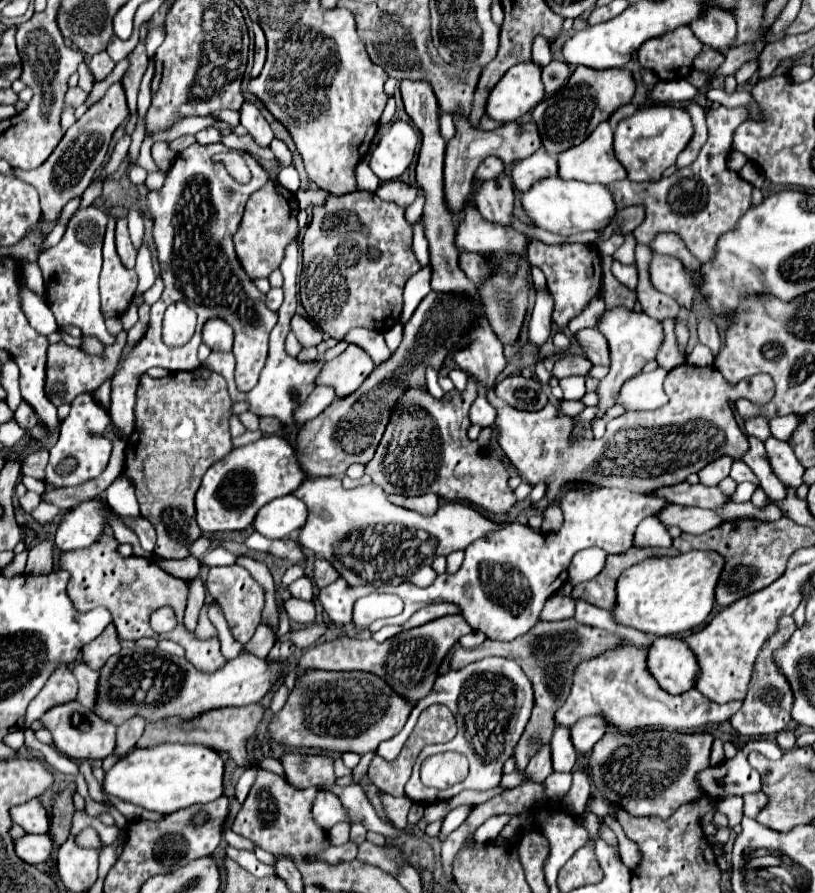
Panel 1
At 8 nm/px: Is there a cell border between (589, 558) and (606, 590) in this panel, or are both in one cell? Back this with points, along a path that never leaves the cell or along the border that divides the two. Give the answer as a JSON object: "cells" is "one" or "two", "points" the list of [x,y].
{"cells":"two","points":[[574,586],[578,585],[578,583],[582,583],[582,581],[589,581],[591,578],[596,577],[598,573],[601,573],[605,565],[607,554]]}

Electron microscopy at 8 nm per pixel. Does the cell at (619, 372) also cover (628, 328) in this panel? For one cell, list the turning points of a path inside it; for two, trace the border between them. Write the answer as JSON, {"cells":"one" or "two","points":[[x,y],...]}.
{"cells":"one","points":[[636,349]]}

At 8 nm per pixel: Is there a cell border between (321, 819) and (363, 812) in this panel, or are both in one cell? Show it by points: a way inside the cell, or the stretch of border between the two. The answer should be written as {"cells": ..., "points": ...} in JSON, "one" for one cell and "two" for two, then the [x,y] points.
{"cells":"two","points":[[319,791],[330,791],[331,793],[334,793],[340,798],[342,805],[345,807],[345,810],[347,811],[349,822]]}

